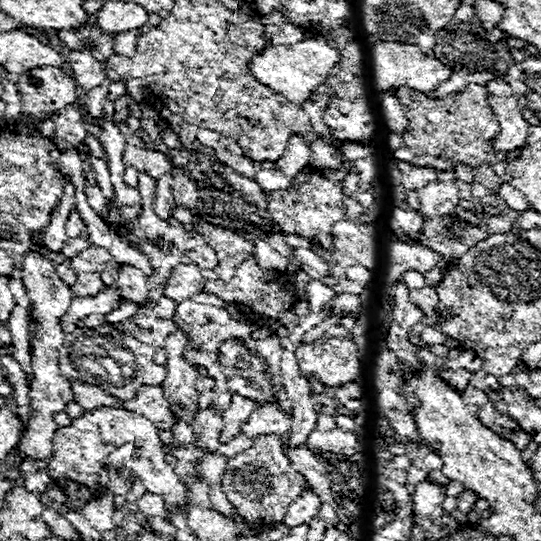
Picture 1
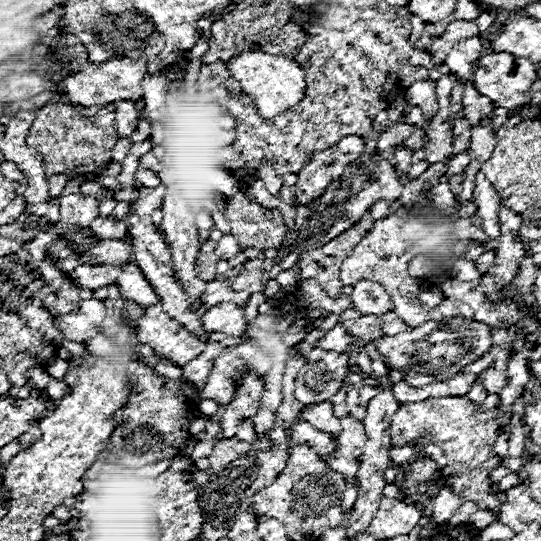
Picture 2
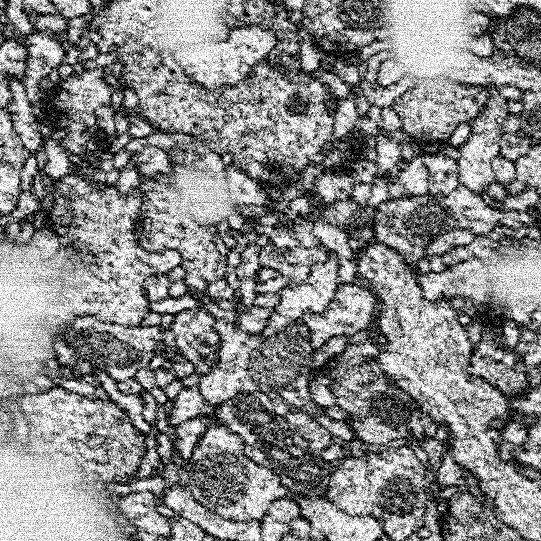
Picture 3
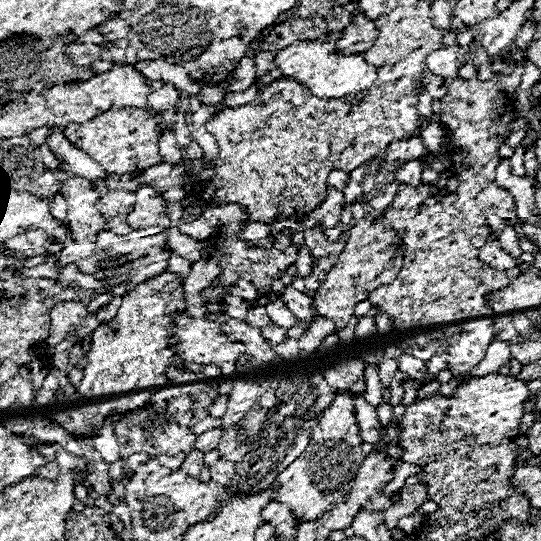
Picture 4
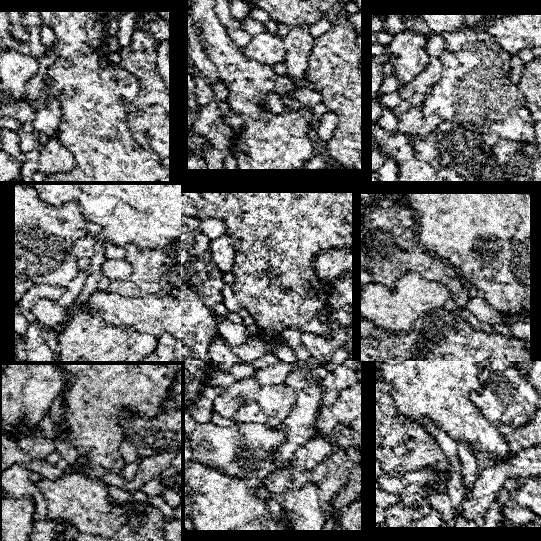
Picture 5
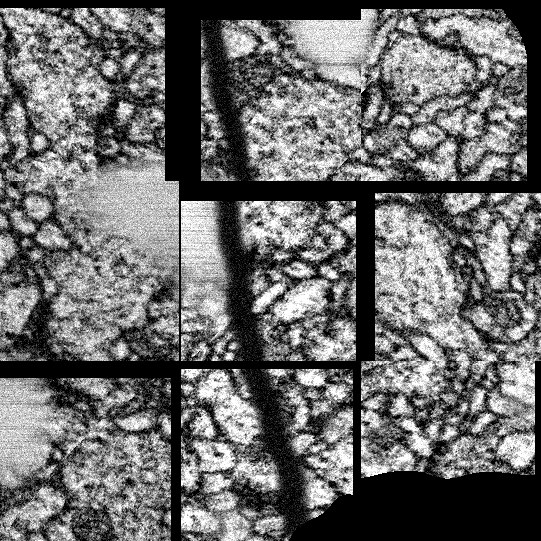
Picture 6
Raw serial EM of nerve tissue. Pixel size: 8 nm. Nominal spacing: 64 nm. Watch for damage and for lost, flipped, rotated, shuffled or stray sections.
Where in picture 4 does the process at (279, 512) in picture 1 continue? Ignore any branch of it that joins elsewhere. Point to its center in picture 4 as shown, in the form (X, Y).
(325, 474)

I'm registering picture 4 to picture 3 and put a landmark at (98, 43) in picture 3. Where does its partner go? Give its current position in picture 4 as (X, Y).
(451, 52)

